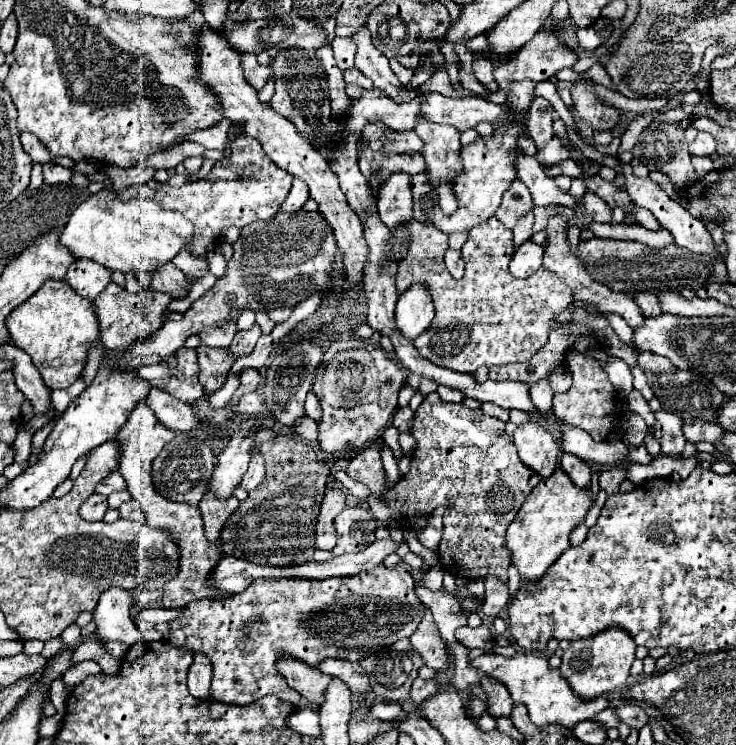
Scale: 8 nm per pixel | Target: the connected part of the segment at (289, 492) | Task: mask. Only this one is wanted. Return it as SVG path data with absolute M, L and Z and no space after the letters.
M277 434L275 440L259 444L259 454L265 454L267 474L259 488L253 490L231 520L227 520L221 532L223 552L261 566L283 568L305 564L313 560L315 520L331 468L317 460L311 444L281 434Z

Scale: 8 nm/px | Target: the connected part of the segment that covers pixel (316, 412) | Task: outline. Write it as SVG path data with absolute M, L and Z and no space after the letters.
M313 392L307 394L307 400L305 400L305 414L307 414L309 418L313 418L315 422L321 420L321 406L319 406L319 400L317 400L317 396L315 396Z

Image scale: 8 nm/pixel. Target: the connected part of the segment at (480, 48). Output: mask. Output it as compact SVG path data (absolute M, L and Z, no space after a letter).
M477 34L477 36L473 36L473 38L467 38L463 44L465 44L469 50L473 50L473 52L485 52L485 50L489 48L489 42L487 42L485 34Z

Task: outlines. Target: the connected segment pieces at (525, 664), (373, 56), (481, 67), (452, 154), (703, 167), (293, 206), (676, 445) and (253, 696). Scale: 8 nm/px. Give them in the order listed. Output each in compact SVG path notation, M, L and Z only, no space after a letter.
M483 654L471 660L469 666L483 672L487 678L493 678L499 684L503 684L509 690L513 704L525 704L529 710L531 722L539 728L549 726L549 724L575 728L581 720L591 720L595 718L597 712L607 708L609 696L599 696L597 700L591 700L589 704L585 704L585 700L577 700L577 696L569 692L569 684L565 684L565 678L559 674L559 670L549 668L545 656L517 654L513 658L503 658L499 654Z
M361 26L359 30L355 30L355 34L351 36L357 44L357 56L355 56L355 66L373 80L375 88L379 88L385 96L389 96L391 100L395 100L397 104L401 102L409 102L415 98L421 98L423 92L421 90L411 90L405 88L397 76L393 74L393 70L389 68L389 60L385 54L381 54L381 50L377 50L371 42L369 30L367 26Z
M473 54L473 72L475 72L475 78L477 78L481 84L489 86L493 92L497 90L497 82L495 82L495 78L493 78L493 66L491 66L489 58L485 58L483 54L481 54L481 56Z
M417 116L415 132L425 144L421 154L425 156L431 184L437 186L443 182L453 182L453 178L461 172L461 132L457 132L453 126L429 122L425 116Z
M692 156L691 162L699 179L703 178L705 174L714 170L713 162L708 157Z
M293 178L293 188L291 188L287 200L281 204L281 210L283 212L297 212L307 202L307 198L309 198L309 190L305 188L305 182Z
M659 410L655 416L661 426L661 452L665 456L679 458L687 442L683 436L683 420L665 410Z
M377 566L369 572L359 572L355 576L309 580L309 578L261 578L247 586L245 592L223 596L223 598L203 598L193 600L179 610L179 616L169 622L169 636L165 638L177 648L185 648L193 654L205 654L213 666L211 678L211 700L225 704L253 704L255 700L273 694L279 700L291 704L295 710L301 710L301 694L291 690L285 678L277 670L277 660L291 656L303 660L311 668L327 658L359 662L381 648L395 644L401 638L409 638L423 616L423 604L417 600L413 590L413 578L405 566Z

